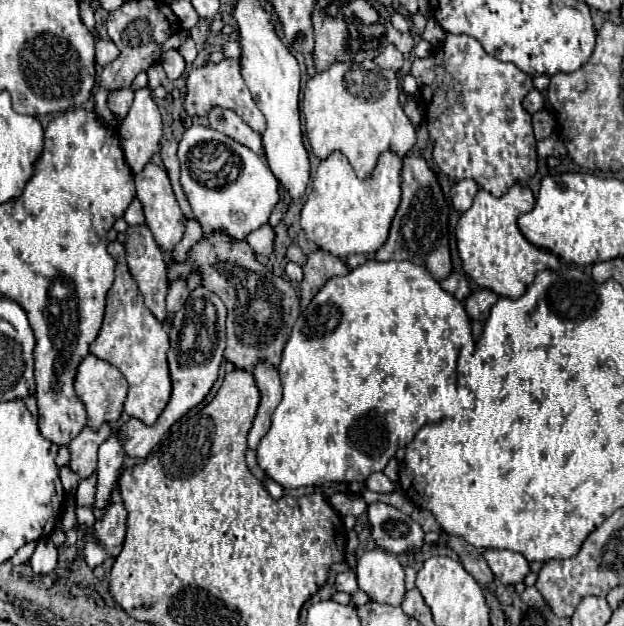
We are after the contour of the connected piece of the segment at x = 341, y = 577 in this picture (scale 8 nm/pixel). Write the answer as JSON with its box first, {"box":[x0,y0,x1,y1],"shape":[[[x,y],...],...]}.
{"box":[335,571,359,593],"shape":[[[345,571],[345,573],[339,573],[337,579],[335,579],[335,589],[337,591],[345,591],[345,593],[355,593],[359,587],[357,587],[357,575],[355,571]]]}

